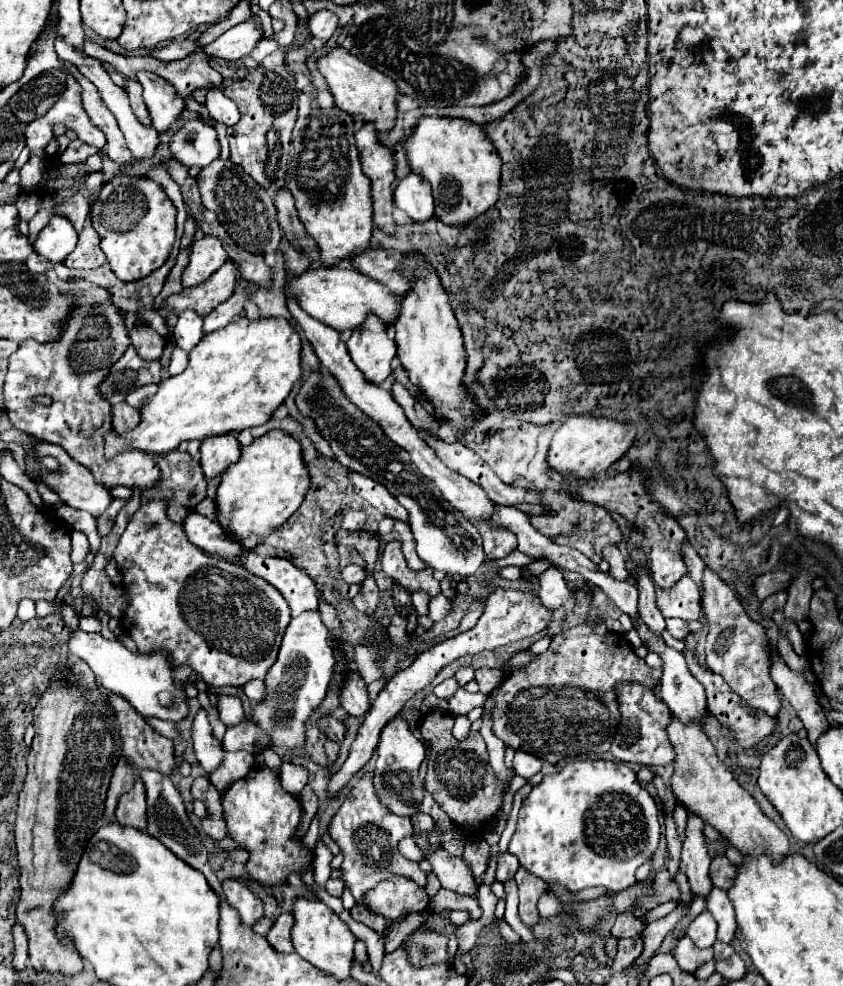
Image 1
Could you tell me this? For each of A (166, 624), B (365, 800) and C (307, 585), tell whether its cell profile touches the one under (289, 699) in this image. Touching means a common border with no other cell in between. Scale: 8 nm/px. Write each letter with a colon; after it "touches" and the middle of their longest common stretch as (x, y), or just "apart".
A: touches (279, 648)
B: apart
C: touches (305, 611)

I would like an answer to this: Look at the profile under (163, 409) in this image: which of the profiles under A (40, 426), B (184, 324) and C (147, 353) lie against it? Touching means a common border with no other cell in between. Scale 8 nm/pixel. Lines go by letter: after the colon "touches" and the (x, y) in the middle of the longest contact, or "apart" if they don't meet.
A: touches (123, 451)
B: touches (196, 345)
C: apart

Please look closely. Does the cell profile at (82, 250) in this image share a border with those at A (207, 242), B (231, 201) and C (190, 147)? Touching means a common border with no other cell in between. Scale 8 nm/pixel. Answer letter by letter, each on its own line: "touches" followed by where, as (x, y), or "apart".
A: apart
B: apart
C: apart

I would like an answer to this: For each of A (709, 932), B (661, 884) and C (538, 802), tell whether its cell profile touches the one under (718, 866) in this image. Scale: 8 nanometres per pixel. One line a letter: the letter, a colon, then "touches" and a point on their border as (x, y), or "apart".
A: apart
B: apart
C: apart

